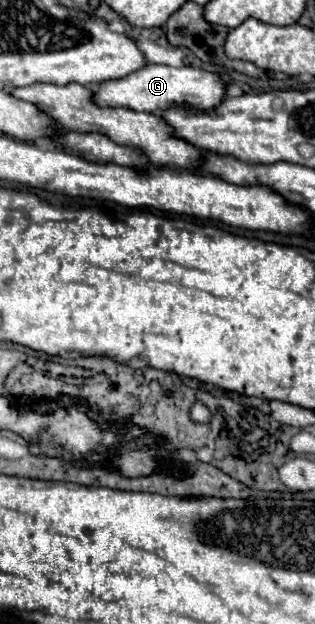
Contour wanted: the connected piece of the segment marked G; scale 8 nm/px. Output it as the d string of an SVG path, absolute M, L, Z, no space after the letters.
M146 65L124 79L100 83L100 91L94 95L100 107L128 107L134 111L170 109L172 105L188 105L190 109L214 109L226 99L226 83L220 73L210 73L200 67L170 67L170 65Z

